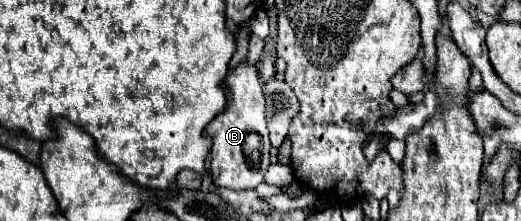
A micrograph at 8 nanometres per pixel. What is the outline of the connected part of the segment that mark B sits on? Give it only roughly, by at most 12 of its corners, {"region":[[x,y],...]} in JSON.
{"region":[[253,64],[227,74],[207,126],[213,184],[263,182],[271,144]]}

